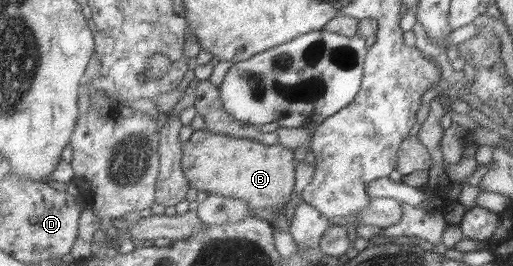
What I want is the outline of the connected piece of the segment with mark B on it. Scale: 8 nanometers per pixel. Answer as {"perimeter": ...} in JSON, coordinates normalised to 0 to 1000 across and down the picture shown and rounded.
{"perimeter":[[[404,481],[384,489],[372,523],[359,538],[357,639],[370,680],[370,703],[384,718],[402,718],[407,733],[425,729],[442,744],[460,744],[507,797],[520,831],[532,831],[558,786],[571,718],[575,718],[575,568],[548,541],[513,545],[505,526],[466,519],[411,496]]]}

